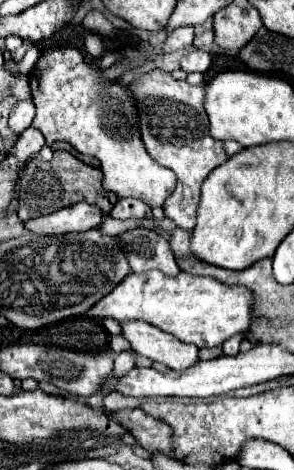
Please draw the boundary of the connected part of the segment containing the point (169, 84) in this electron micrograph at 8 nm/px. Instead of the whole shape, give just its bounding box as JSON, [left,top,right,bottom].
[129,70,229,230]

